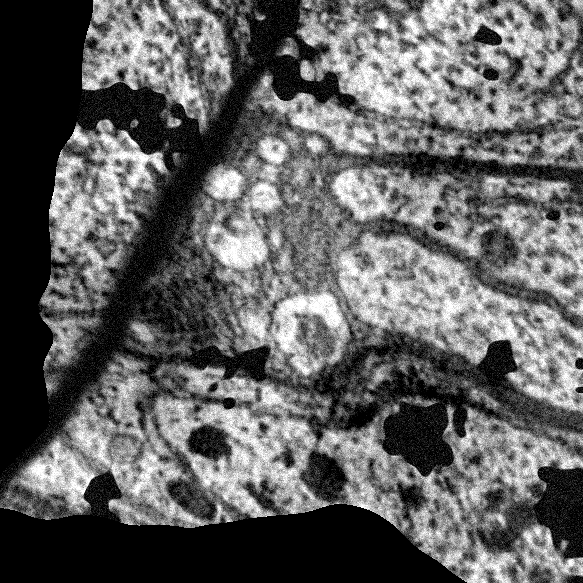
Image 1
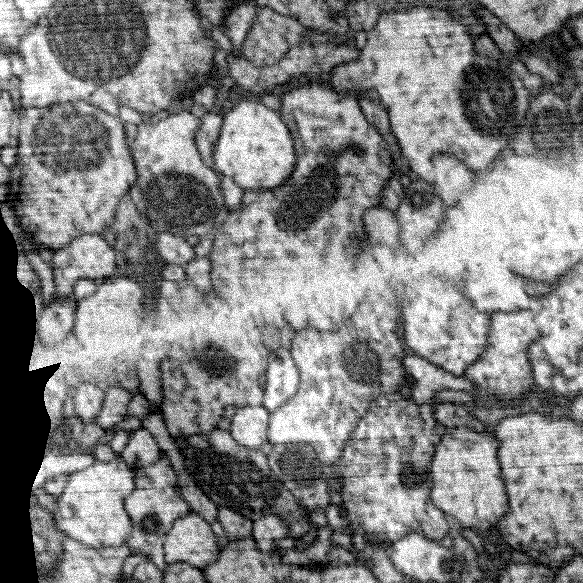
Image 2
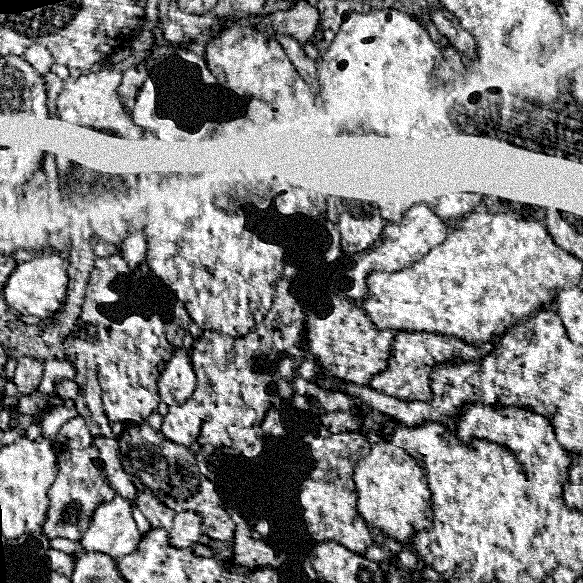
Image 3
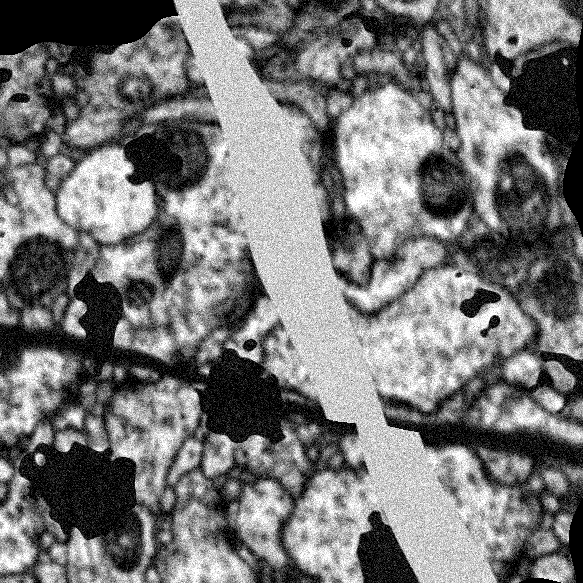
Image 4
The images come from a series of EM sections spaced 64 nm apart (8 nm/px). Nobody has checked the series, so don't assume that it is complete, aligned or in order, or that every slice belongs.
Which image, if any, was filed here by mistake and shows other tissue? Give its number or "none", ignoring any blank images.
1

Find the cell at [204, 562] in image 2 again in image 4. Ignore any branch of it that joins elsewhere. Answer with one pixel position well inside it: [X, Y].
[11, 542]

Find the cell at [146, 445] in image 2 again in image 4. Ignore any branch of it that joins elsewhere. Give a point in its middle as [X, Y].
[0, 469]

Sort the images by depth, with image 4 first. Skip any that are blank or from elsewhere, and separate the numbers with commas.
4, 3, 2

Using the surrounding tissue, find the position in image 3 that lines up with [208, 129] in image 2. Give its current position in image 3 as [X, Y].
[137, 82]

